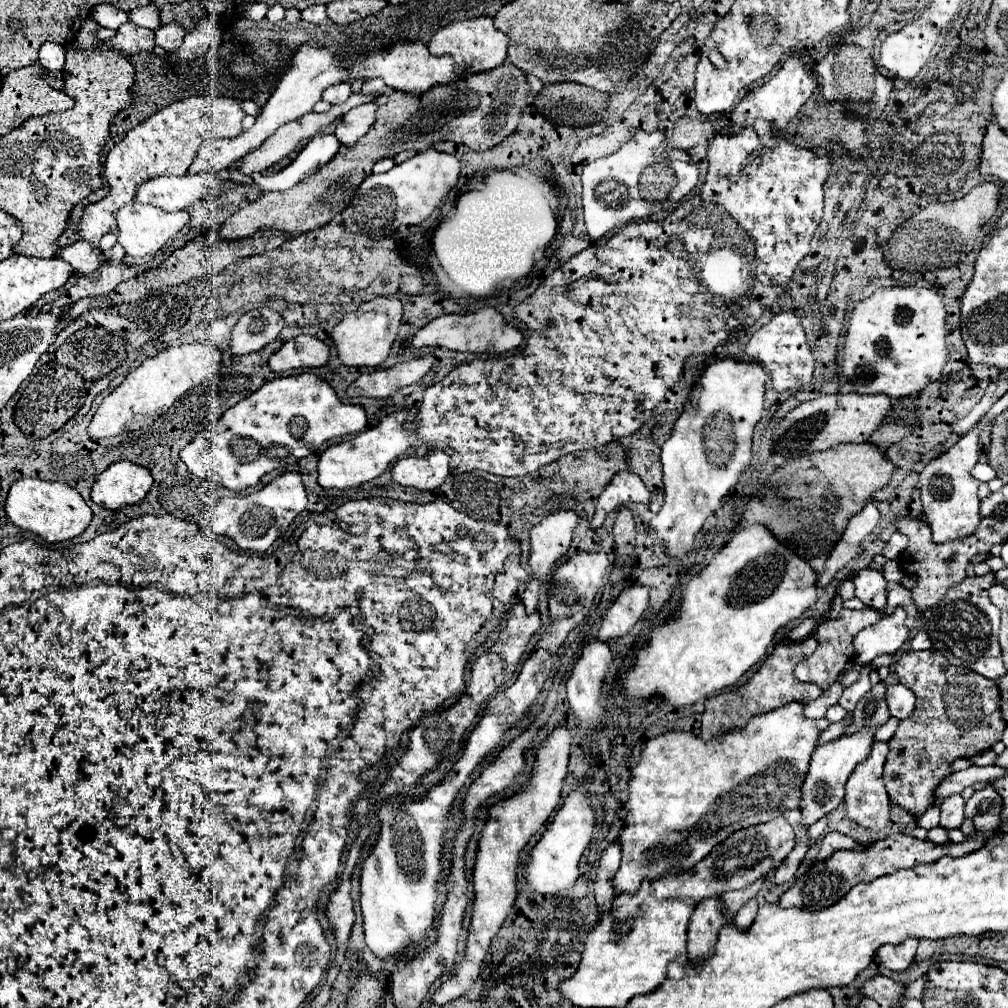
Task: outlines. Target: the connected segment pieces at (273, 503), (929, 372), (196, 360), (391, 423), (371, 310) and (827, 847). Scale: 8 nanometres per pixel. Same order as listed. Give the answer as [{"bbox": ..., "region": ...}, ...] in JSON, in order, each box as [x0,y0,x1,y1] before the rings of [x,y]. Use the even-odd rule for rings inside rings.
[{"bbox":[206,472,308,552],"region":[[[286,472],[266,484],[262,490],[248,494],[248,496],[234,496],[234,498],[220,498],[218,510],[206,512],[206,530],[212,534],[222,534],[232,538],[238,548],[266,552],[274,540],[286,532],[286,528],[294,522],[294,518],[306,508],[308,498],[298,472]]]},{"bbox":[840,286,948,396],"region":[[[890,286],[876,290],[850,314],[840,370],[858,394],[908,396],[938,380],[948,362],[946,308],[942,296],[926,286]]]},{"bbox":[88,344,220,438],"region":[[[182,344],[144,360],[136,370],[126,376],[126,380],[114,392],[110,392],[102,400],[88,426],[88,434],[92,438],[114,438],[118,434],[152,424],[158,416],[168,412],[176,398],[182,396],[188,388],[208,380],[218,370],[220,360],[220,350],[208,344]]]},{"bbox":[318,410,416,490],"region":[[[406,410],[394,412],[386,416],[378,426],[360,432],[358,436],[344,440],[340,444],[328,446],[320,454],[318,462],[318,484],[324,490],[346,490],[346,488],[358,488],[374,478],[378,478],[392,462],[396,462],[408,448],[416,444],[416,434],[410,430],[404,430],[402,424],[406,420]]]},{"bbox":[330,298,402,368],"region":[[[374,298],[370,302],[364,302],[362,306],[358,306],[358,310],[346,314],[342,318],[342,322],[330,334],[340,362],[344,366],[356,366],[356,368],[380,366],[390,354],[390,348],[392,348],[392,342],[398,334],[400,322],[402,322],[402,302],[400,300]]]},{"bbox":[818,832,862,860],"region":[[[828,832],[828,834],[822,838],[818,858],[820,858],[820,860],[826,860],[828,856],[832,856],[832,854],[838,852],[838,850],[860,852],[862,846],[860,846],[856,840],[852,840],[850,836],[846,836],[846,834],[840,834],[840,832]]]}]

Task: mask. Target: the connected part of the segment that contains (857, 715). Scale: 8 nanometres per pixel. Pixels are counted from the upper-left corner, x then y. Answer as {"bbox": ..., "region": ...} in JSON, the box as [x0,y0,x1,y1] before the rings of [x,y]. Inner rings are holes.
{"bbox":[844,682,890,732],"region":[[[878,682],[876,686],[872,686],[872,690],[866,692],[860,698],[860,702],[858,702],[858,706],[854,710],[854,722],[844,732],[856,732],[862,726],[884,724],[890,718],[888,704],[884,700],[884,692],[886,692],[886,684],[884,682]]]}

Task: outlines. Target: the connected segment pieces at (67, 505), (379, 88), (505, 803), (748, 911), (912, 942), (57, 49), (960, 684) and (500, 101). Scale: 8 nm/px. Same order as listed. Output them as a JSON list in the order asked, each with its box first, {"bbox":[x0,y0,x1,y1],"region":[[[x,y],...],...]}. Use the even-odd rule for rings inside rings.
[{"bbox":[6,476,92,544],"region":[[[26,476],[10,486],[6,498],[6,514],[18,528],[30,530],[50,544],[80,536],[92,520],[90,506],[74,488],[62,482],[48,482],[48,480],[26,478]]]},{"bbox":[362,78,386,96],"region":[[[374,78],[374,80],[364,80],[364,86],[362,86],[362,94],[366,96],[382,96],[386,92],[386,84],[384,80],[380,78]]]},{"bbox":[432,726,570,1004],"region":[[[558,726],[546,742],[536,750],[536,766],[534,776],[528,784],[522,786],[518,794],[514,794],[508,800],[502,800],[490,808],[490,818],[482,830],[480,844],[478,844],[478,856],[476,866],[472,868],[474,876],[474,908],[472,908],[472,924],[468,932],[468,946],[466,946],[466,958],[458,966],[458,970],[434,992],[432,1000],[436,1004],[452,1002],[460,996],[464,996],[474,982],[480,976],[482,962],[486,958],[486,952],[502,928],[504,920],[514,908],[516,896],[518,896],[518,878],[516,868],[520,864],[520,852],[530,842],[532,834],[536,834],[548,820],[548,816],[554,812],[554,808],[560,802],[562,794],[562,780],[566,776],[568,766],[568,752],[570,752],[570,732],[564,726]]]},{"bbox":[734,898,758,930],"region":[[[754,898],[754,900],[750,900],[748,904],[744,904],[744,906],[738,910],[738,914],[734,916],[736,926],[738,926],[740,930],[748,930],[748,928],[752,926],[754,918],[756,918],[756,912],[758,912],[758,902],[756,902],[756,898]]]},{"bbox":[876,938,918,972],"region":[[[908,938],[904,944],[880,946],[880,952],[876,952],[876,954],[878,954],[880,964],[884,964],[888,970],[902,972],[912,964],[914,954],[916,954],[916,946],[918,946],[918,940]]]},{"bbox":[38,42,66,70],"region":[[[48,42],[40,48],[40,58],[38,62],[48,68],[48,70],[62,70],[64,66],[64,56],[66,56],[66,48],[56,44],[56,42]]]},{"bbox":[884,650,1006,818],"region":[[[936,650],[904,652],[896,662],[896,676],[916,694],[916,708],[912,716],[900,722],[896,734],[888,742],[890,752],[884,764],[884,782],[890,800],[894,800],[900,808],[908,810],[914,818],[920,818],[930,806],[934,806],[936,788],[946,776],[952,774],[952,762],[960,756],[976,756],[992,748],[992,744],[1002,738],[1006,724],[1000,716],[1000,692],[996,682],[986,680],[970,668],[956,668],[954,664],[948,664],[948,660],[944,660],[944,656]]]},{"bbox":[224,64,526,240],"region":[[[502,64],[496,70],[474,74],[456,84],[434,86],[422,96],[392,92],[388,102],[378,108],[376,122],[362,140],[354,146],[340,146],[336,158],[294,188],[286,192],[264,192],[256,202],[244,204],[224,222],[224,238],[240,240],[260,230],[278,230],[298,236],[326,226],[350,204],[360,182],[372,174],[374,162],[384,156],[394,158],[402,150],[420,152],[442,140],[464,144],[474,152],[490,150],[518,128],[526,108],[526,90],[526,74],[514,64]]]}]

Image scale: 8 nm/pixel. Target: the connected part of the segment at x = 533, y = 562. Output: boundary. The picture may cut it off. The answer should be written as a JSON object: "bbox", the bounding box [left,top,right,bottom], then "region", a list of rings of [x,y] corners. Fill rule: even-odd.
{"bbox":[530,510,578,580],"region":[[[560,510],[560,512],[554,512],[552,516],[546,516],[538,526],[532,528],[530,566],[532,566],[534,578],[542,580],[568,554],[576,524],[578,524],[576,512]]]}

